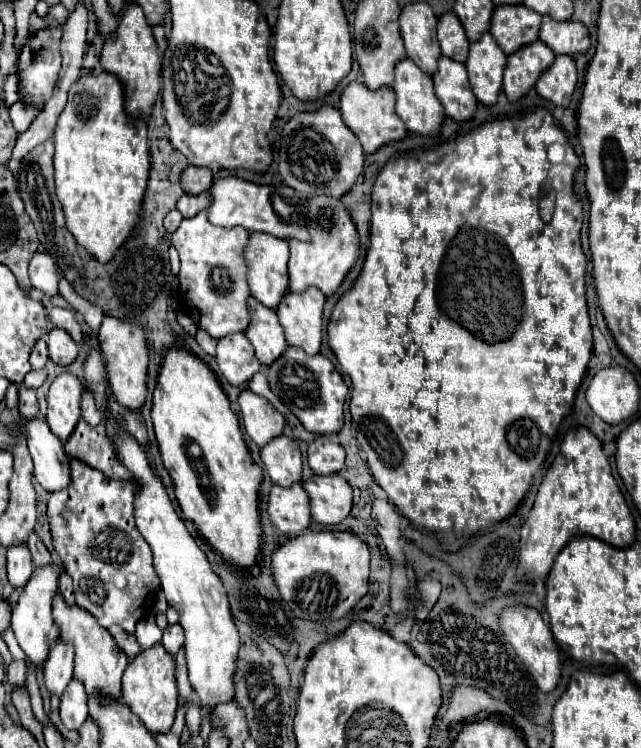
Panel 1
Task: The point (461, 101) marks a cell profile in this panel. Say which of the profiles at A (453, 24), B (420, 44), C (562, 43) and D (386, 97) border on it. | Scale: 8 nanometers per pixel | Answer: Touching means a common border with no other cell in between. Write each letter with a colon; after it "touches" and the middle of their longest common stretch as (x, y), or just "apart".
A: touches (453, 59)
B: touches (436, 66)
C: apart
D: apart

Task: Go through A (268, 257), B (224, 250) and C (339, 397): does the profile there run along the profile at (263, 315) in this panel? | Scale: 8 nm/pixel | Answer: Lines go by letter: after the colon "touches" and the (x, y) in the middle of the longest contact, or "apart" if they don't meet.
A: touches (262, 303)
B: touches (248, 312)
C: touches (277, 358)

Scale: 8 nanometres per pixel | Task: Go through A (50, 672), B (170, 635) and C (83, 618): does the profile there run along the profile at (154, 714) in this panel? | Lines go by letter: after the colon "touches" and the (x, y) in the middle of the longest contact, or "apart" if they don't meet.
A: apart
B: touches (166, 649)
C: touches (121, 679)

